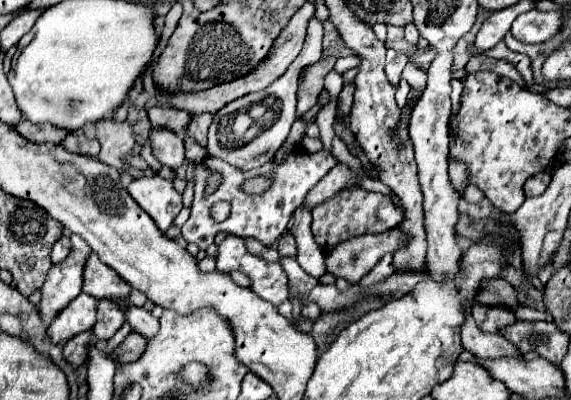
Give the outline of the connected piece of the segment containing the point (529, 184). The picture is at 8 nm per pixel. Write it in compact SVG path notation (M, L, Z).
M544 171L529 178L524 185L524 192L527 197L539 196L547 189L551 181L551 174Z

